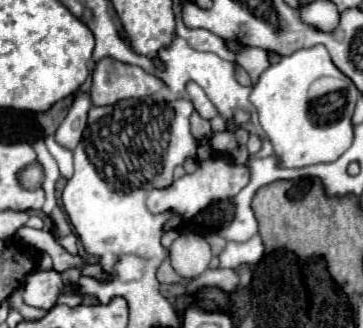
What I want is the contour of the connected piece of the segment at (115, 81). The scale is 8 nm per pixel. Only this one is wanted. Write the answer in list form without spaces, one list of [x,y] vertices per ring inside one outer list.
[[[105,57],[95,63],[89,97],[93,105],[113,105],[121,99],[139,99],[157,93],[161,87],[161,79],[145,73],[141,67]]]

